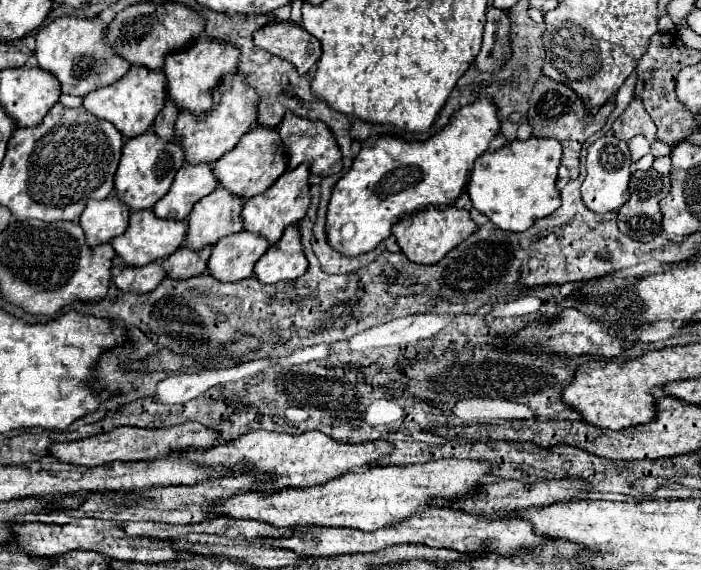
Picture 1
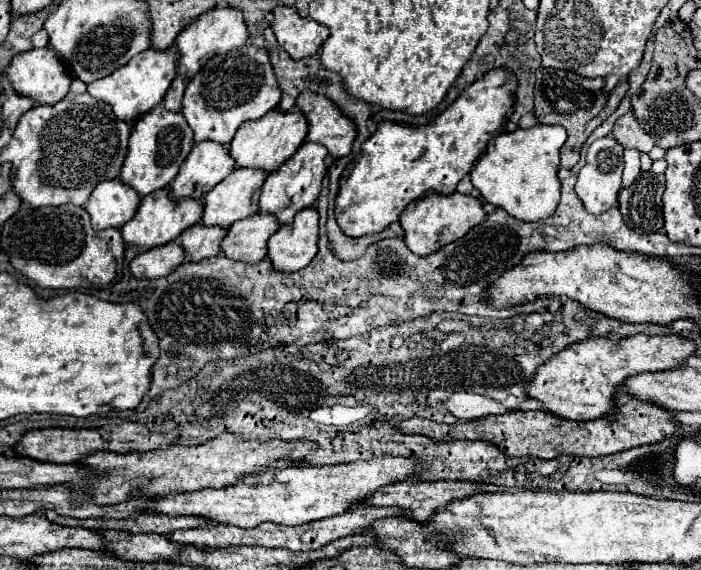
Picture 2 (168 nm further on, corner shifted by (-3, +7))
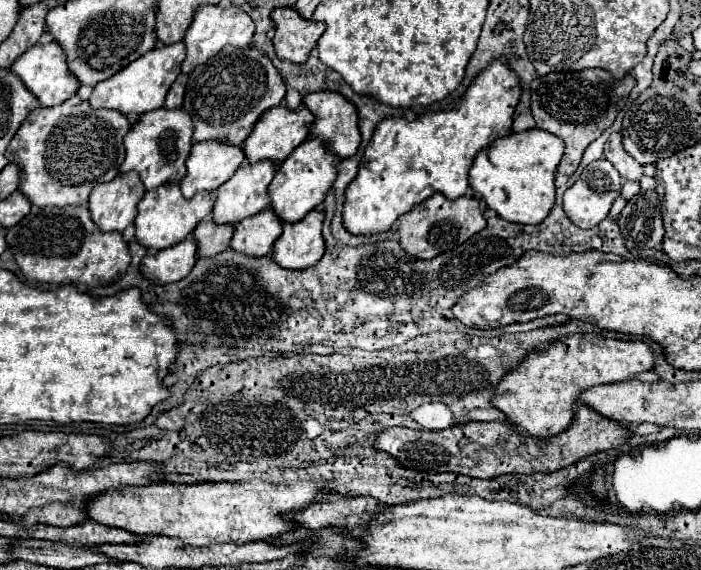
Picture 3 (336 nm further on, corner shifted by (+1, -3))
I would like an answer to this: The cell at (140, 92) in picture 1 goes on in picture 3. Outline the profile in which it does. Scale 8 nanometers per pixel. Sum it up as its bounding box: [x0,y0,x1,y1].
[89,42,185,116]

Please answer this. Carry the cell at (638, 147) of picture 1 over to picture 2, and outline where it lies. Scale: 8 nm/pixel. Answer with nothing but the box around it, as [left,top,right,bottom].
[623,150,639,188]

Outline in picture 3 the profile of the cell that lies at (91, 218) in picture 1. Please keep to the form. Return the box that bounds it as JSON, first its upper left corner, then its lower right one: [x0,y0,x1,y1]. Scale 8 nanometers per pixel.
[89,174,145,232]

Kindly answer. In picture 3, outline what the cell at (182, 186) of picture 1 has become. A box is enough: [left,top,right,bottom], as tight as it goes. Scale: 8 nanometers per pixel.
[179,142,245,198]

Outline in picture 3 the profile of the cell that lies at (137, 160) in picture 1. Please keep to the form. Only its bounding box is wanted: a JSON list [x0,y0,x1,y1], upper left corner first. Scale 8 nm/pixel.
[119,110,191,190]

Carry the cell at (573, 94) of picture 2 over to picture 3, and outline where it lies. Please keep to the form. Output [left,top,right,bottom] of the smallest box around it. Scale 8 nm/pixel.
[531,70,635,176]

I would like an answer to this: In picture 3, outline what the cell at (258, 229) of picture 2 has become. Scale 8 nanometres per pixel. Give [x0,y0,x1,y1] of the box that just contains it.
[231,210,281,258]

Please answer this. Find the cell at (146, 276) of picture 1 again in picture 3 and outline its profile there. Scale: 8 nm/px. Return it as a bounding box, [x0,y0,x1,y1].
[141,236,197,284]

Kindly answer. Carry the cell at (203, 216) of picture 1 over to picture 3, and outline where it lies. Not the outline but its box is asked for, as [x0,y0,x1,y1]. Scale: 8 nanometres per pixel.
[211,162,275,224]

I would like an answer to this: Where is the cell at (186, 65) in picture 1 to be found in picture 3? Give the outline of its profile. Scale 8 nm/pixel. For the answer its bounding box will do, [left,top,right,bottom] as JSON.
[181,6,255,74]

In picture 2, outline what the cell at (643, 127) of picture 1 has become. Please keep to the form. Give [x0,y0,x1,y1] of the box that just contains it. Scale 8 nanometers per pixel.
[611,112,655,154]

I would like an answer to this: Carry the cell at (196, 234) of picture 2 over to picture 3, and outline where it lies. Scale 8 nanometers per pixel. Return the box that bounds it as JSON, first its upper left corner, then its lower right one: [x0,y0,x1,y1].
[193,222,233,258]

